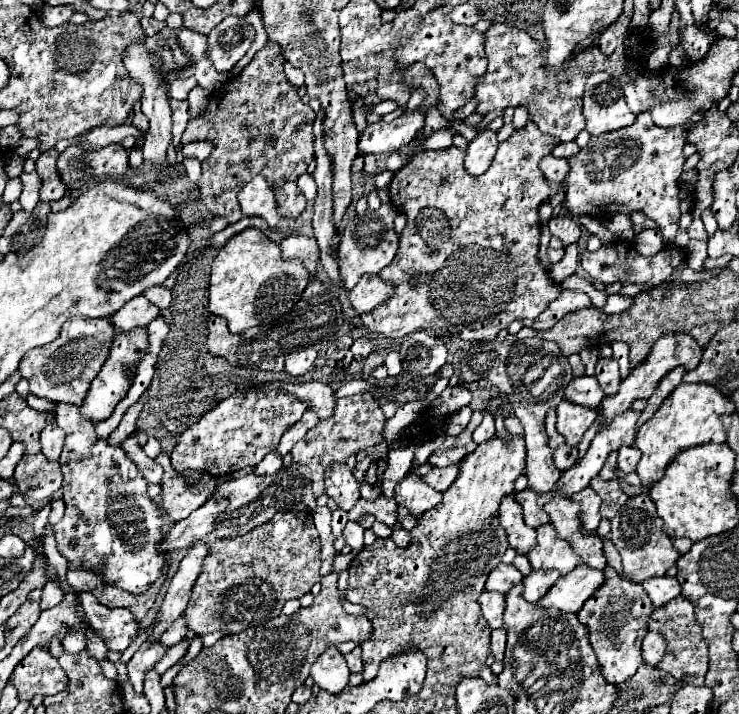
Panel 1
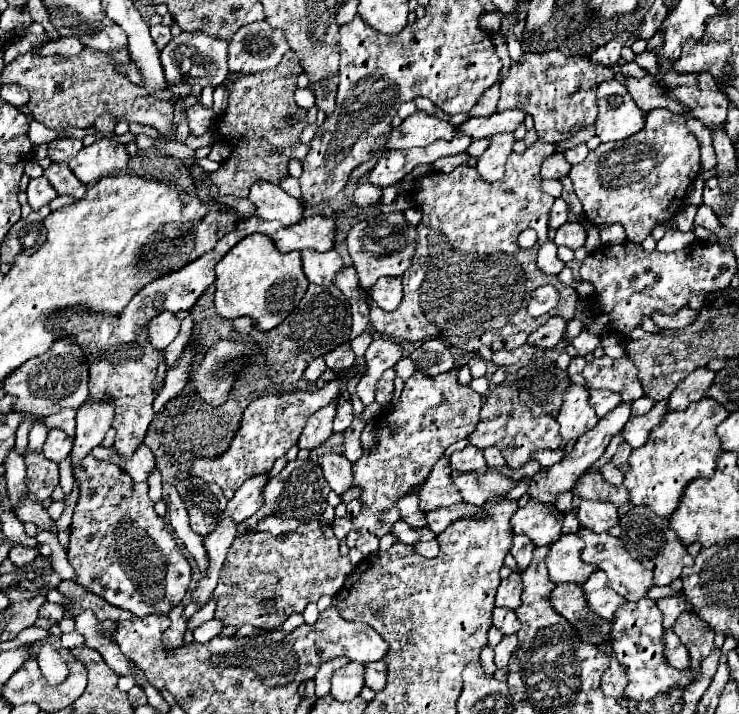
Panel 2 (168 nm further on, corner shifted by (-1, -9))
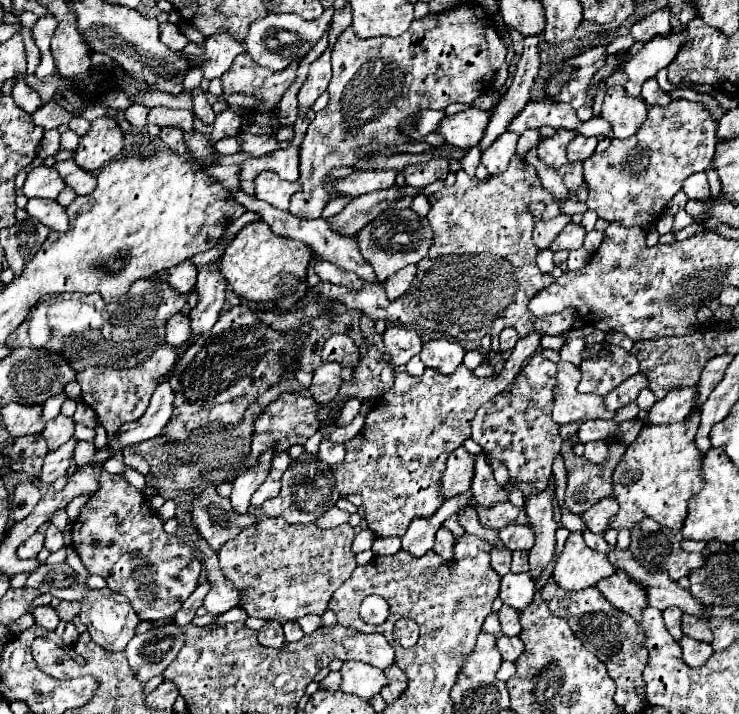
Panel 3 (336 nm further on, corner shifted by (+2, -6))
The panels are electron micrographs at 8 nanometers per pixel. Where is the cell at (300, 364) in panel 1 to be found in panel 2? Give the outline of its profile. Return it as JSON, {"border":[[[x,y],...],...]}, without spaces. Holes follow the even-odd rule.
{"border":[[[315,358],[309,366],[307,366],[307,370],[303,372],[303,378],[305,380],[309,380],[309,382],[315,382],[323,372],[325,372],[325,360],[323,358]]]}

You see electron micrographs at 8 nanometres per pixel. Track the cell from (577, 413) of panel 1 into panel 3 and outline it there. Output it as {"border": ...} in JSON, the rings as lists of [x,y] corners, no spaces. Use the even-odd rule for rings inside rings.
{"border":[[[560,361],[554,387],[554,421],[558,425],[566,425],[588,419],[612,419],[614,411],[606,409],[604,397],[592,393],[578,393],[578,383],[580,369],[568,361]]]}

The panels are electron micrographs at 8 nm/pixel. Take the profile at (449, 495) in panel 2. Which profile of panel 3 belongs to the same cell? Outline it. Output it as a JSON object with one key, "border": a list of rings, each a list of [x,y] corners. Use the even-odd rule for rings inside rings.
{"border":[[[458,447],[446,463],[446,471],[442,475],[442,489],[444,497],[454,497],[466,493],[472,485],[474,475],[474,455],[468,453],[464,447]]]}

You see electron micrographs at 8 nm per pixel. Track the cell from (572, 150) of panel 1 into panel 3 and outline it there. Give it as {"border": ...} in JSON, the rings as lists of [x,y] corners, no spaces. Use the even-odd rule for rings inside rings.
{"border":[[[582,135],[574,137],[570,141],[570,145],[568,145],[568,161],[584,161],[584,159],[588,159],[594,153],[596,145],[598,145],[596,137],[582,137]]]}

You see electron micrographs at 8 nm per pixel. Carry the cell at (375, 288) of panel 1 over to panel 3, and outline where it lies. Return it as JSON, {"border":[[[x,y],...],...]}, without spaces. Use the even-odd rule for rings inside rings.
{"border":[[[410,265],[410,267],[400,269],[396,275],[388,277],[388,279],[384,281],[384,289],[386,289],[386,293],[388,293],[388,299],[396,301],[400,295],[404,295],[404,293],[410,289],[412,279],[416,277],[416,271],[418,271],[416,265]]]}

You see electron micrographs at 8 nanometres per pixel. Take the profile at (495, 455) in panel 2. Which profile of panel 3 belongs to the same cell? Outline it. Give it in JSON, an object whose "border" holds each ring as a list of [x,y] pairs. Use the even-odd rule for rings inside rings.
{"border":[[[492,459],[490,465],[492,465],[492,469],[494,469],[494,479],[498,481],[498,485],[504,487],[504,485],[508,483],[508,469],[506,469],[500,461],[496,461],[496,459]]]}

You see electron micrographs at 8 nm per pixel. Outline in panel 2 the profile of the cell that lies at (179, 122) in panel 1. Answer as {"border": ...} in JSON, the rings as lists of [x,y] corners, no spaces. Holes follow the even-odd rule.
{"border":[[[195,104],[195,106],[191,106],[191,108],[187,110],[187,124],[189,124],[191,134],[201,136],[201,134],[213,130],[213,124],[215,124],[215,112],[203,108],[201,104]]]}

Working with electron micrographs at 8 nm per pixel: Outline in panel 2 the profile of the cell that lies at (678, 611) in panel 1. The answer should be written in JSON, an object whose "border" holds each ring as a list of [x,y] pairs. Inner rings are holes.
{"border":[[[685,610],[673,624],[673,632],[679,636],[681,644],[689,650],[689,670],[693,672],[693,680],[699,680],[701,676],[701,662],[713,652],[713,630],[709,626],[703,626],[699,616],[691,610]]]}

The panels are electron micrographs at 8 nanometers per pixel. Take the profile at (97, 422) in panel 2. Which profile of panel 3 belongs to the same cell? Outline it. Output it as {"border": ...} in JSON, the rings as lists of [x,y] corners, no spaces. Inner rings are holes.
{"border":[[[70,439],[68,443],[64,443],[64,447],[60,447],[60,449],[56,449],[56,451],[50,451],[50,453],[46,455],[46,459],[44,459],[44,467],[42,467],[40,475],[38,475],[38,479],[44,481],[44,483],[54,483],[56,477],[64,475],[66,469],[68,469],[68,463],[70,463],[70,459],[72,459],[74,445],[76,445],[76,443],[78,443],[76,439]]]}

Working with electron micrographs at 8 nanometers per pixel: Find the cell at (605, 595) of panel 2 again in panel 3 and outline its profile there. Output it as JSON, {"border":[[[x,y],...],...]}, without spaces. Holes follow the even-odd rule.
{"border":[[[618,569],[612,577],[604,579],[604,583],[598,583],[596,587],[616,609],[632,615],[636,621],[640,621],[642,609],[648,607],[648,595],[644,585],[628,579],[626,571]]]}

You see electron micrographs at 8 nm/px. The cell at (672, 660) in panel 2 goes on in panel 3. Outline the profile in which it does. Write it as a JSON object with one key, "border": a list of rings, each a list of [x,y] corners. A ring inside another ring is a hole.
{"border":[[[686,637],[684,641],[680,641],[680,645],[684,651],[684,661],[692,667],[702,667],[714,653],[710,643],[702,643],[702,641],[696,641],[692,637]]]}

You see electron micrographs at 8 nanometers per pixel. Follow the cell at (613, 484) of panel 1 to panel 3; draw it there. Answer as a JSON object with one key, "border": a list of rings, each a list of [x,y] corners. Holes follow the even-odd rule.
{"border":[[[610,439],[610,441],[608,441],[606,461],[598,465],[598,463],[590,463],[588,459],[575,455],[573,448],[568,446],[567,443],[562,444],[561,455],[564,459],[566,471],[568,471],[568,487],[566,487],[564,503],[566,503],[566,507],[568,507],[572,513],[582,515],[582,513],[588,511],[594,503],[598,503],[600,499],[612,495],[612,471],[614,471],[614,467],[620,463],[624,451],[626,451],[624,441],[620,441],[620,439]]]}

